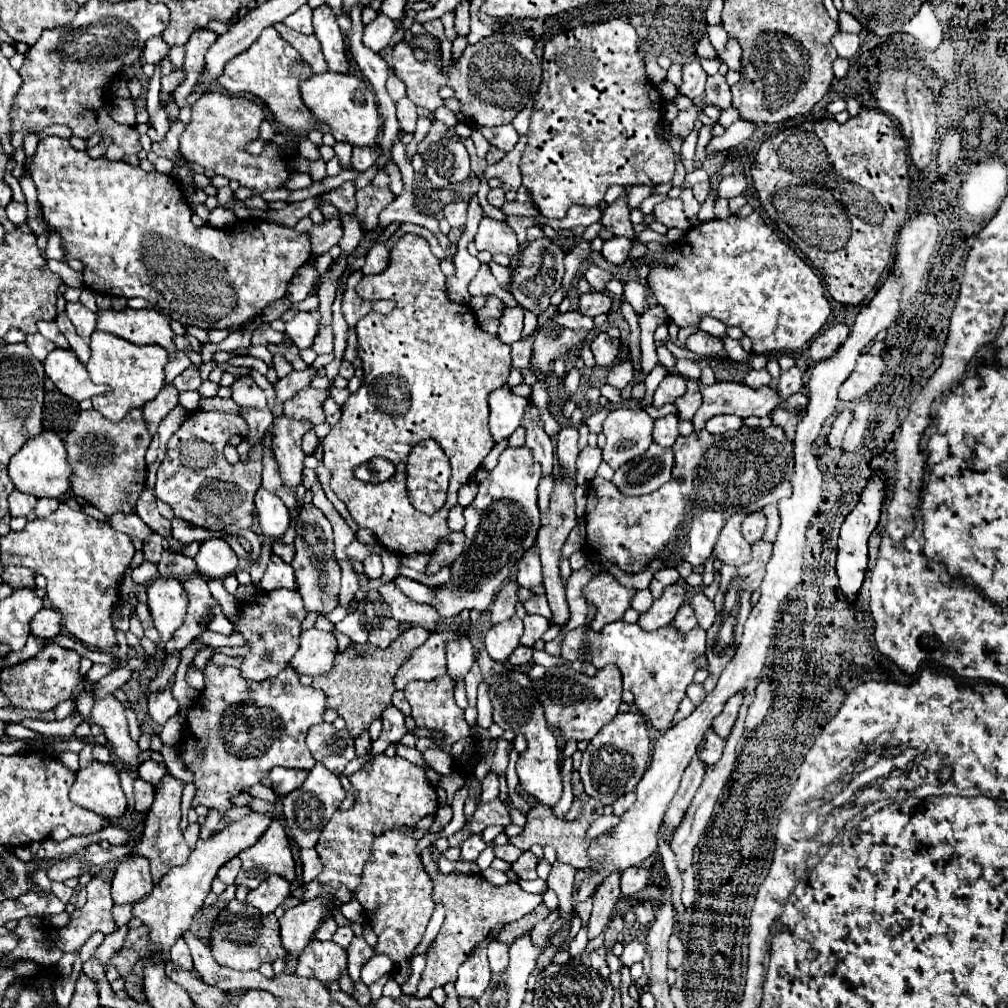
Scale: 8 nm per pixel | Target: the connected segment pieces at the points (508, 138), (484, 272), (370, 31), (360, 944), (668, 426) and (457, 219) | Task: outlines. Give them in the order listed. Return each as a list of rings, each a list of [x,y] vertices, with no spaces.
[[[470,123],[470,126],[482,132],[484,138],[486,138],[492,146],[496,146],[496,148],[500,148],[500,150],[504,150],[504,152],[510,152],[510,150],[516,146],[516,142],[518,142],[518,132],[514,130],[512,124],[496,127],[481,127],[480,125]]]
[[[482,264],[482,266],[480,266],[478,274],[474,276],[474,280],[472,280],[470,286],[468,286],[468,292],[470,292],[470,296],[490,296],[490,294],[494,294],[494,296],[498,296],[506,306],[516,306],[516,304],[518,304],[518,302],[514,300],[514,296],[512,296],[510,292],[506,292],[506,290],[496,282],[496,278],[492,276],[488,264]]]
[[[378,14],[376,20],[372,20],[366,28],[364,28],[364,44],[374,50],[374,52],[380,52],[384,50],[392,36],[396,34],[396,22],[384,14]]]
[[[354,936],[348,946],[348,974],[354,982],[360,980],[360,968],[374,956],[374,950],[366,944],[362,936]]]
[[[668,414],[654,420],[654,442],[660,446],[672,446],[678,438],[678,416]]]
[[[452,202],[442,210],[442,216],[448,220],[450,226],[464,226],[466,224],[466,202]]]

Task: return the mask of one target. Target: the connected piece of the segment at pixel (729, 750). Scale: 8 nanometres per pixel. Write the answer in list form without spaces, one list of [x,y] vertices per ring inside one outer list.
[[[736,720],[730,736],[726,738],[726,748],[724,748],[722,758],[720,758],[714,766],[708,766],[708,768],[706,768],[706,776],[704,776],[704,780],[702,780],[702,784],[700,784],[700,788],[698,788],[698,792],[696,792],[690,808],[686,810],[686,816],[684,816],[682,824],[678,826],[678,830],[676,830],[676,834],[674,834],[672,842],[670,842],[670,848],[672,848],[674,856],[676,856],[676,864],[678,864],[678,870],[680,870],[680,872],[684,872],[684,870],[692,864],[694,848],[696,848],[700,836],[704,834],[708,822],[710,822],[710,816],[712,816],[714,806],[716,806],[716,802],[718,802],[718,796],[724,792],[726,784],[730,782],[730,776],[732,776],[734,764],[736,764],[736,746],[738,746],[740,738],[744,736],[744,730],[746,730],[746,728],[744,728],[744,720]]]

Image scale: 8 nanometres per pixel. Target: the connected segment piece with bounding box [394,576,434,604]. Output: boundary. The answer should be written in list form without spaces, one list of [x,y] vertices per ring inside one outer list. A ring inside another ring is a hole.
[[[398,576],[398,578],[394,580],[394,584],[396,584],[404,594],[408,594],[408,598],[412,598],[412,600],[416,600],[416,602],[428,604],[428,602],[434,598],[434,590],[432,590],[430,586],[424,586],[424,584],[420,584],[420,582],[416,582],[416,580],[410,580],[410,578],[406,578],[406,576]]]

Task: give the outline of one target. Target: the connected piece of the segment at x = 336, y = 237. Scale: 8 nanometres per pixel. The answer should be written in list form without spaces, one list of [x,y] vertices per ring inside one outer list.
[[[326,218],[322,224],[312,226],[312,252],[324,254],[336,246],[342,238],[342,226],[338,218]]]

